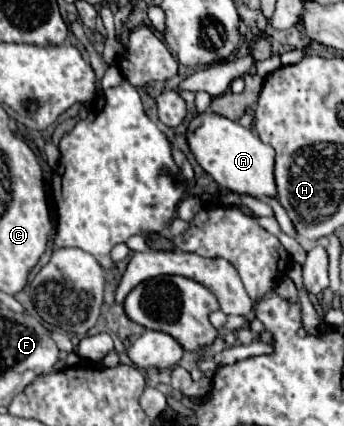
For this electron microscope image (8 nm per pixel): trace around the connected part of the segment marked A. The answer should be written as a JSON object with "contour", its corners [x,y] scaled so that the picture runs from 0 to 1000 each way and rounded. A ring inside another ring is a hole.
{"contour":[[[619,263],[573,268],[544,305],[549,347],[567,362],[567,376],[590,399],[654,446],[718,455],[735,465],[805,465],[799,437],[799,352],[782,338],[765,338],[724,300],[706,300],[695,286],[648,277]]]}

